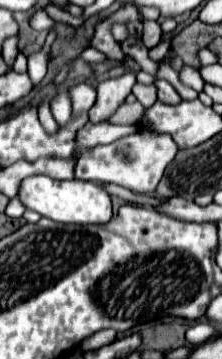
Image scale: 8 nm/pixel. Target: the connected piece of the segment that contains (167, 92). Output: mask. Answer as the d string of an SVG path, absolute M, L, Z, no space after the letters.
M157 80L157 88L159 88L159 102L163 102L163 104L179 104L181 102L181 96L167 80Z

